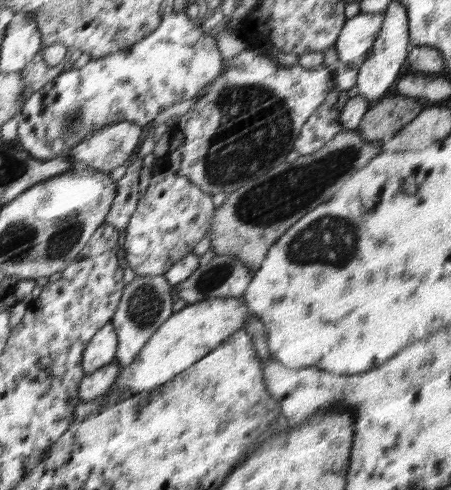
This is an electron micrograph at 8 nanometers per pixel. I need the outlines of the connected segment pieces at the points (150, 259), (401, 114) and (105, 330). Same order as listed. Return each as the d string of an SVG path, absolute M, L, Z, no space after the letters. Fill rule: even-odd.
M170 169L154 175L148 189L139 199L136 211L127 226L124 252L128 266L138 276L163 275L175 262L195 251L195 247L203 241L210 230L214 215L212 196L202 192L186 175L180 175L177 171Z
M391 93L370 106L356 130L368 142L387 143L400 129L419 116L426 98Z
M111 323L104 325L86 346L82 367L86 374L102 369L102 364L110 364L114 360L118 339Z

